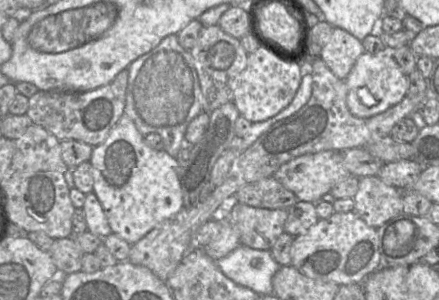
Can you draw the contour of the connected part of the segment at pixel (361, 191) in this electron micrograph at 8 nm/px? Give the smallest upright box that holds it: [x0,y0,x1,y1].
[353,176,403,229]

